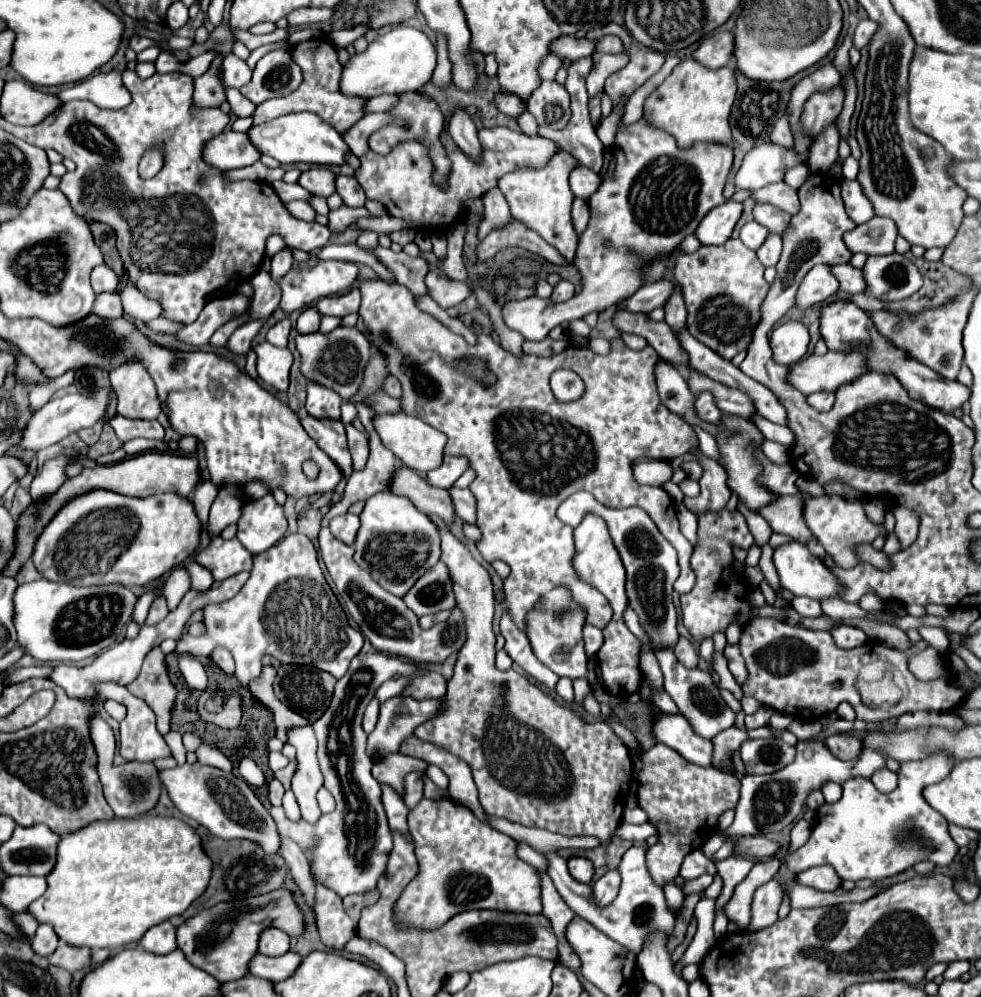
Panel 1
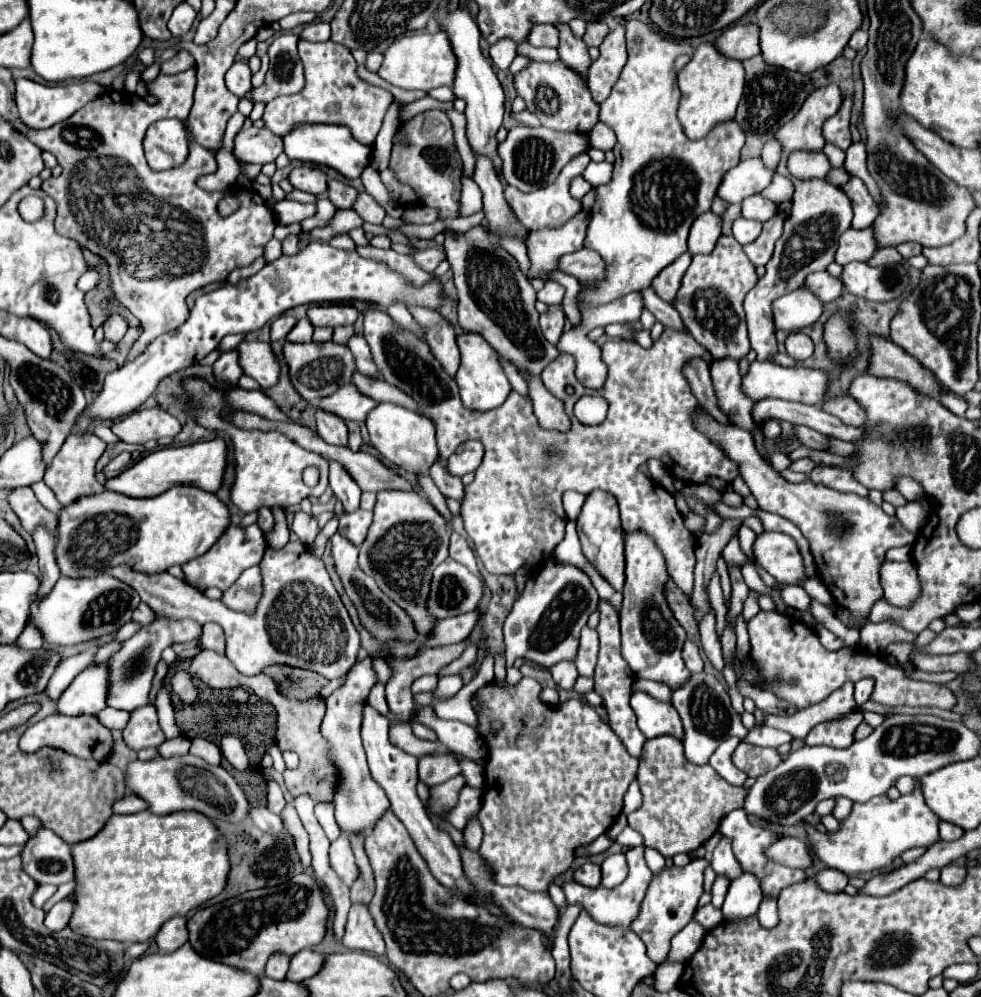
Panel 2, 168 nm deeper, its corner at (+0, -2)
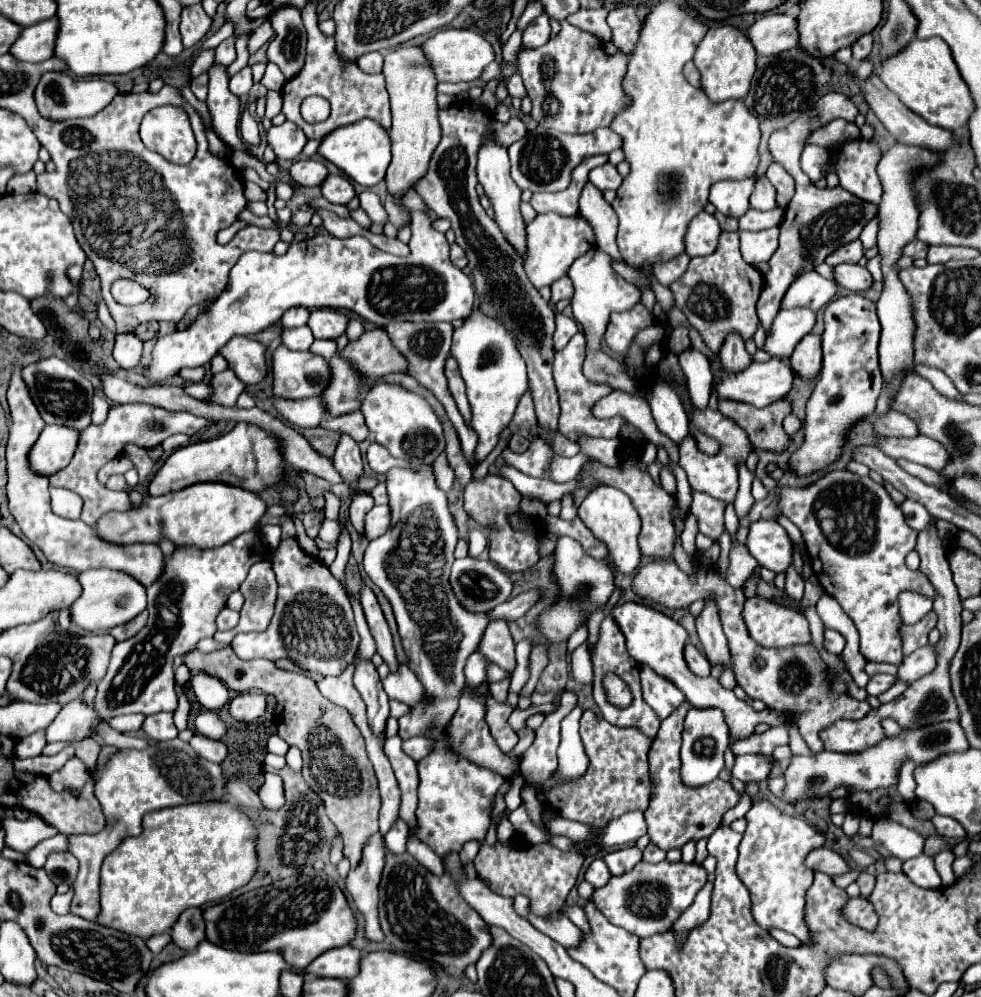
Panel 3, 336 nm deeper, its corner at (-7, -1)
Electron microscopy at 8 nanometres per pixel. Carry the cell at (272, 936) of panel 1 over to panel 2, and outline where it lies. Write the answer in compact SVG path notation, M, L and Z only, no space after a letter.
M271 956L269 964L265 968L265 974L273 980L285 980L287 970L289 970L289 958L287 956Z

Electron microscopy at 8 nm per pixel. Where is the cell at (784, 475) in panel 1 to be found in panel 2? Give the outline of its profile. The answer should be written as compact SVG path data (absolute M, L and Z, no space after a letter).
M713 418L709 424L701 424L701 428L705 428L705 432L709 432L709 436L721 444L721 448L725 448L725 454L739 462L739 474L745 478L751 494L757 498L759 508L791 520L801 530L809 542L819 580L827 586L835 604L851 614L855 624L853 628L863 628L873 604L883 596L879 570L885 562L885 552L897 546L911 546L917 536L907 532L895 516L887 516L883 508L873 504L869 498L851 492L839 492L811 480L801 484L783 480L779 472L775 472L773 466L759 456L753 436L747 430L723 426Z

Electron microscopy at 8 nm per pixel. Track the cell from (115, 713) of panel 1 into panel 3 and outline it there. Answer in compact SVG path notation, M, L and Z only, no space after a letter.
M118 715L116 719L108 719L106 723L120 733L136 733L142 727L142 721L144 715Z

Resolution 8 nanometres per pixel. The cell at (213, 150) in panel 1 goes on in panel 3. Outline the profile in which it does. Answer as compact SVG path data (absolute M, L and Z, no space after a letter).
M282 123L280 127L270 127L266 131L266 143L276 153L276 159L296 159L306 145L306 137L294 123Z

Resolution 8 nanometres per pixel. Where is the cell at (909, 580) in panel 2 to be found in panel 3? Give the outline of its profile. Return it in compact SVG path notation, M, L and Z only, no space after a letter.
M902 591L898 595L898 605L904 623L918 623L932 609L932 599L916 591Z

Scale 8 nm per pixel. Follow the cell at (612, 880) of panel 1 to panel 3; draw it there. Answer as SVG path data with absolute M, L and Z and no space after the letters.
M636 845L622 847L622 849L616 849L604 855L604 863L608 865L612 875L624 875L632 871L632 867L636 867L636 863L640 861L642 861L642 851Z

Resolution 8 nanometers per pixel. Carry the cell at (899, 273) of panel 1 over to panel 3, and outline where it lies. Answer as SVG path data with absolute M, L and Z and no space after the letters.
M836 265L834 267L834 279L842 289L848 291L866 291L872 285L872 275L866 267L862 265Z

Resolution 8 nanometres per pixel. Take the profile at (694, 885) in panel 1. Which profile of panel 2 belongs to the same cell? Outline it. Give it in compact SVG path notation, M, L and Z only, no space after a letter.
M691 860L687 866L683 868L677 868L677 866L671 866L671 868L663 868L661 872L653 874L651 882L649 882L649 888L645 892L645 898L641 902L641 910L637 914L637 918L631 922L631 930L645 942L647 946L647 956L653 960L653 962L663 962L669 954L669 942L671 938L681 930L685 928L695 910L697 910L697 902L703 894L703 870L705 870L705 864L709 864L707 860Z

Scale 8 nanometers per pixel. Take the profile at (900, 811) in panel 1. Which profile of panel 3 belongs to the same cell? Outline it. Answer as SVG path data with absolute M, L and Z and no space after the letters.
M919 858L919 862L913 862L913 870L902 870L902 872L919 887L939 889L942 886L932 858Z

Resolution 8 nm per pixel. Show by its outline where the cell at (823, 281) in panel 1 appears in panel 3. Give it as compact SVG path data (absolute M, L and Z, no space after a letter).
M794 307L788 311L780 311L772 323L772 331L766 335L764 351L774 357L786 357L792 353L796 343L812 331L816 323L816 313L808 311L808 307Z

